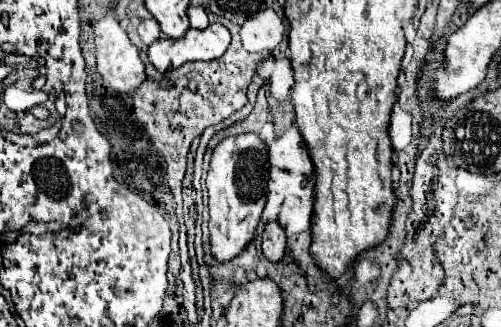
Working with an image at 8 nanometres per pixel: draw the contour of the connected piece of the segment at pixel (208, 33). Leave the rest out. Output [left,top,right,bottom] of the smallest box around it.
[148,24,230,72]

